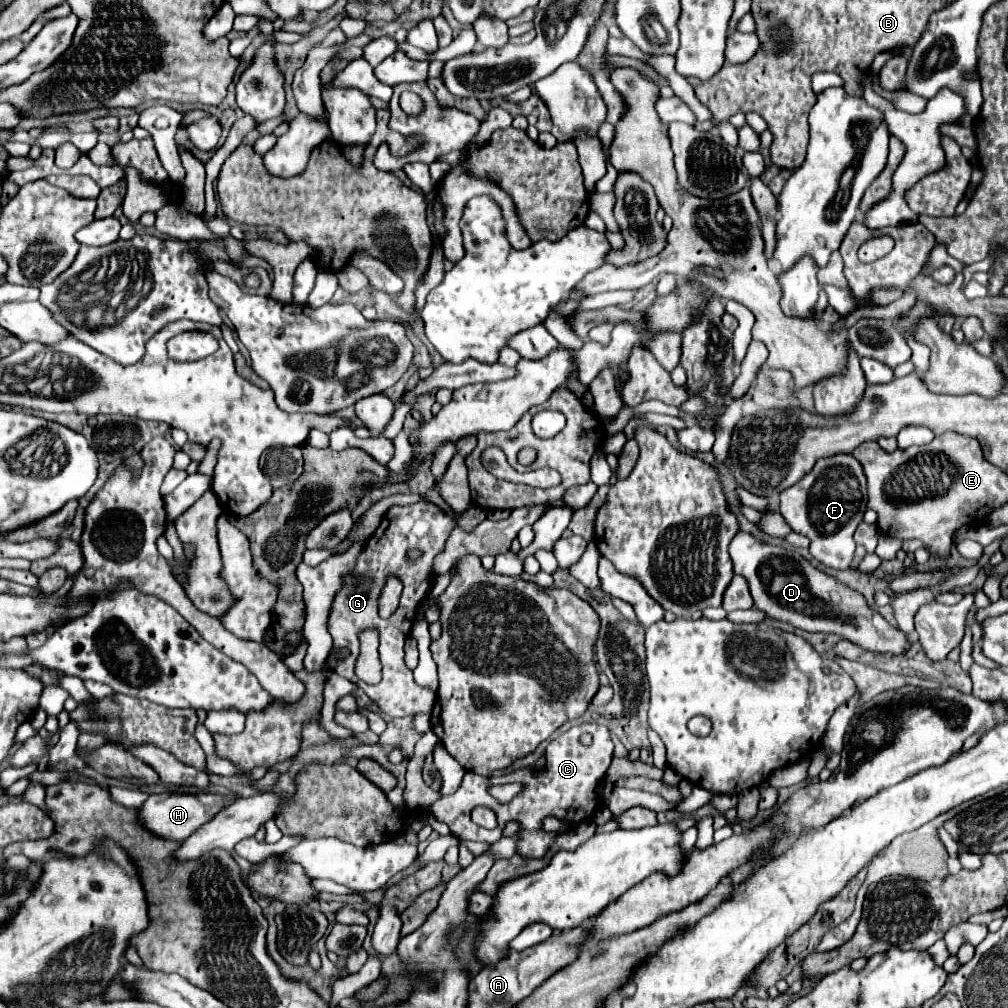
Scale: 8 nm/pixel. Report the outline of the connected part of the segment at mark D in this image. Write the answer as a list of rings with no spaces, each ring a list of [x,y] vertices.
[[[738,531],[730,543],[730,557],[734,561],[734,573],[748,581],[754,605],[768,617],[790,623],[804,631],[838,633],[854,645],[882,655],[902,655],[912,645],[912,639],[900,629],[892,627],[876,609],[868,607],[860,593],[818,571],[792,549],[766,545],[756,541],[752,535]]]

